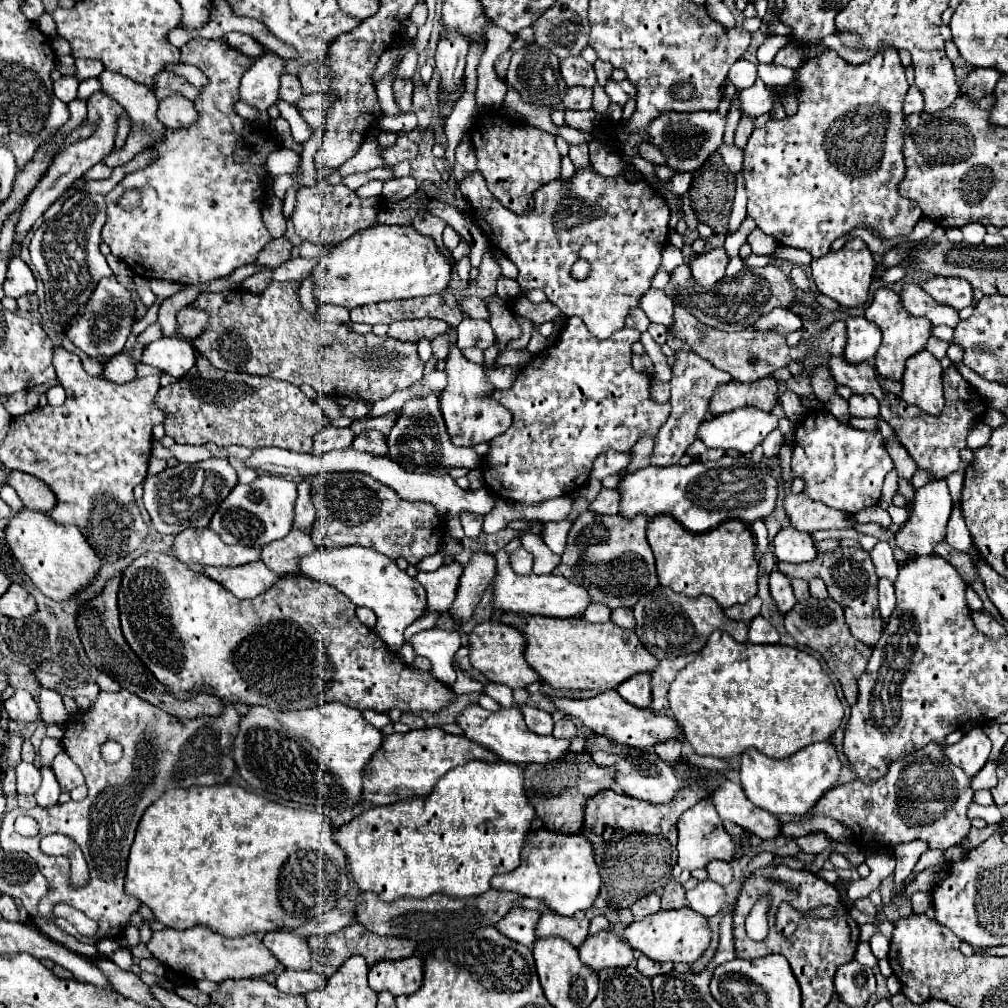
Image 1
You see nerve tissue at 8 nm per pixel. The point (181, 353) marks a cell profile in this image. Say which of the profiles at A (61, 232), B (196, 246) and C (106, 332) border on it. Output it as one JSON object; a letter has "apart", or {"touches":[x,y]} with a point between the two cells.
{"A":"apart","B":"apart","C":"apart"}

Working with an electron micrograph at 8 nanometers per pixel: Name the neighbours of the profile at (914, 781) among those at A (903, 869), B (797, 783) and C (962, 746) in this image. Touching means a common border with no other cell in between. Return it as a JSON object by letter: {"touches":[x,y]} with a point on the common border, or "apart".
{"A":{"touches":[911,841]},"B":{"touches":[815,803]},"C":{"touches":[953,763]}}

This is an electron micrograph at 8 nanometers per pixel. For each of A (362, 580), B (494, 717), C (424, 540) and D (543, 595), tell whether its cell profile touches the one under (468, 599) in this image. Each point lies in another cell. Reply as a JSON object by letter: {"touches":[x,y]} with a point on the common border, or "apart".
{"A":"apart","B":"apart","C":"apart","D":{"touches":[495,566]}}

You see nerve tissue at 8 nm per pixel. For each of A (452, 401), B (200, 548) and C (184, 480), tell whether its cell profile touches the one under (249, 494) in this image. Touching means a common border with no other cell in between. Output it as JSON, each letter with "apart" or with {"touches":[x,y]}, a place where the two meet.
{"A":"apart","B":{"touches":[233,543]},"C":{"touches":[222,502]}}

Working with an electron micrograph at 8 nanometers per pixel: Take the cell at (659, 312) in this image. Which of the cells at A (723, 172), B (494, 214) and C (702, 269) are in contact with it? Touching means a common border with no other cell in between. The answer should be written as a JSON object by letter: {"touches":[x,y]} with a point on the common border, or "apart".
{"A":"apart","B":{"touches":[641,295]},"C":"apart"}

